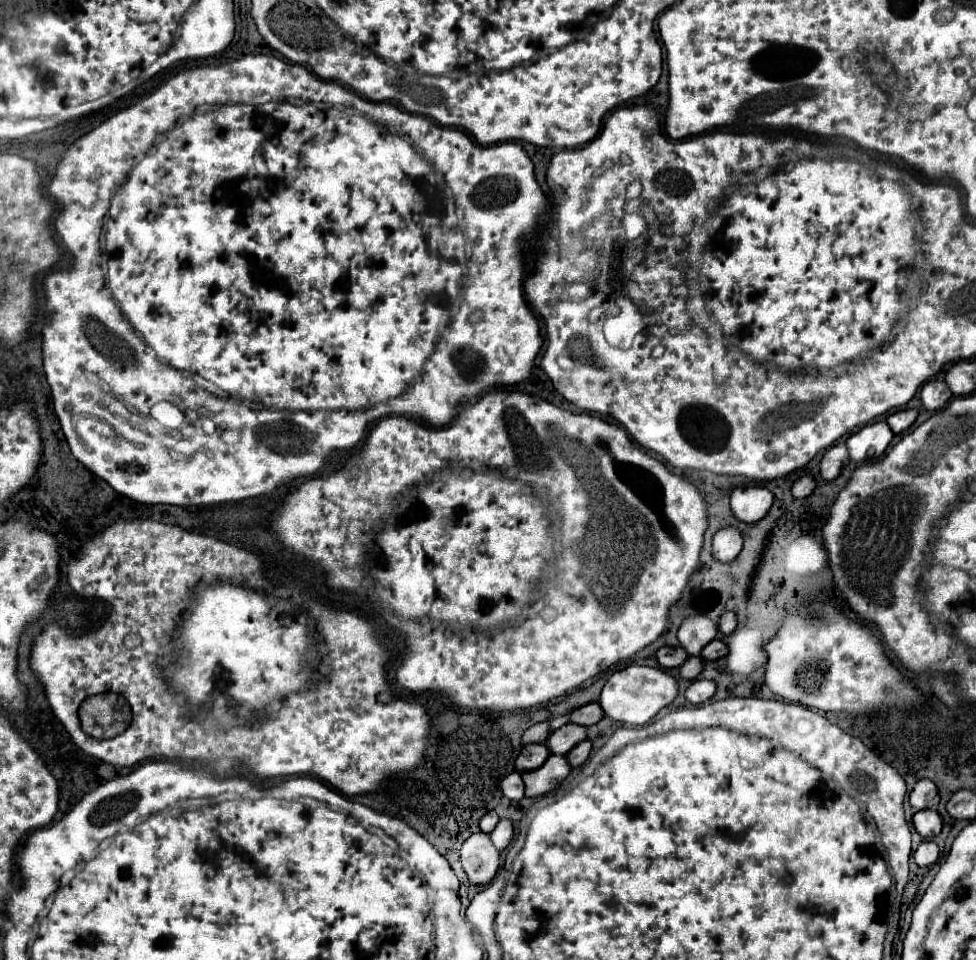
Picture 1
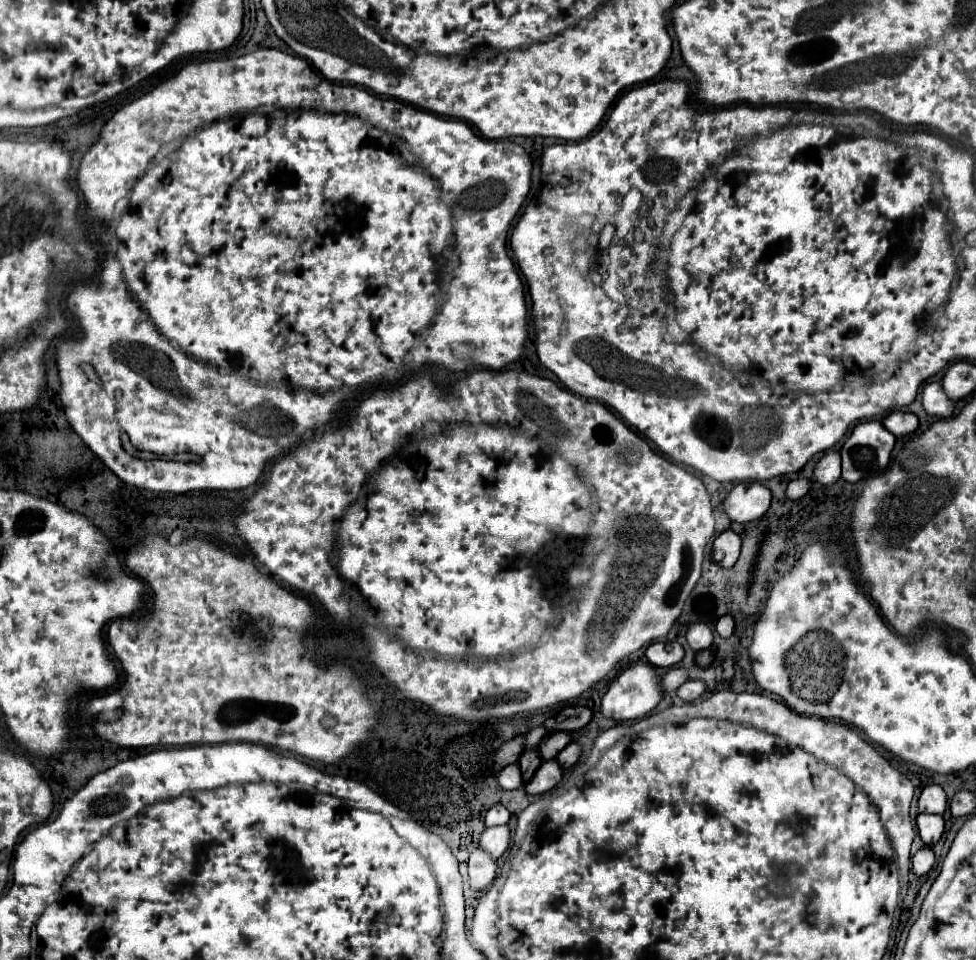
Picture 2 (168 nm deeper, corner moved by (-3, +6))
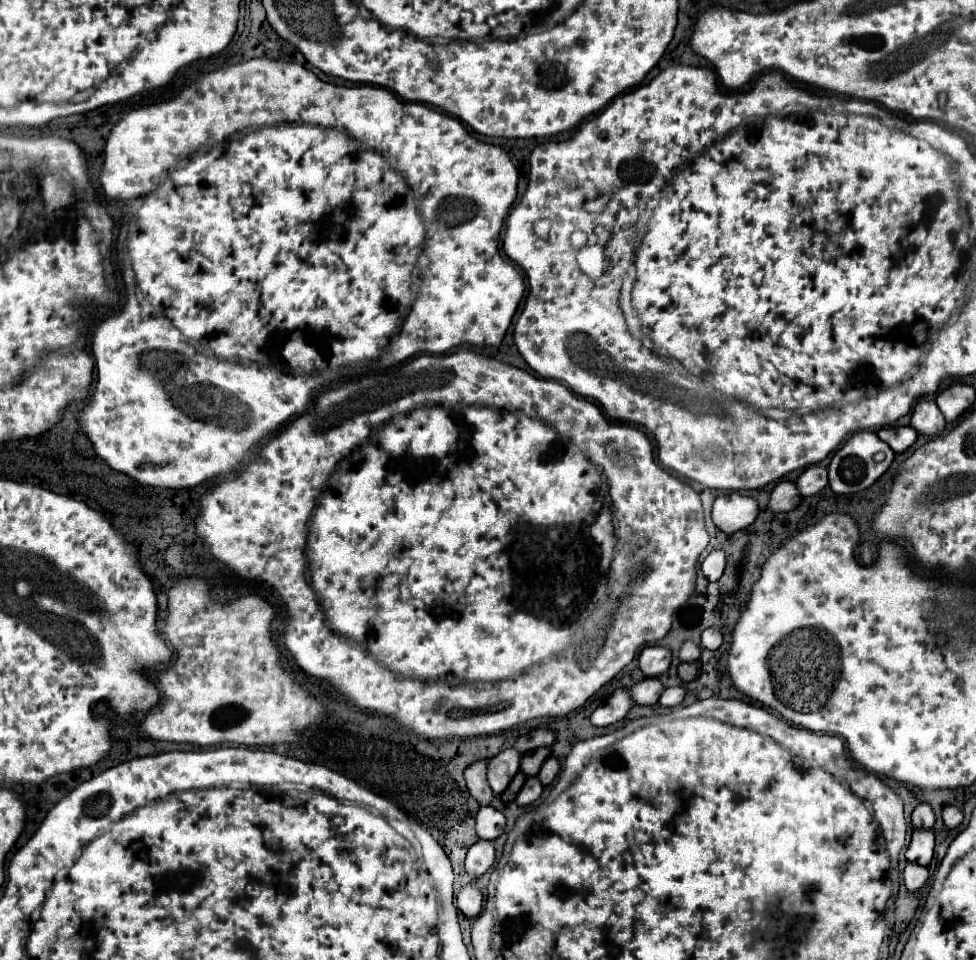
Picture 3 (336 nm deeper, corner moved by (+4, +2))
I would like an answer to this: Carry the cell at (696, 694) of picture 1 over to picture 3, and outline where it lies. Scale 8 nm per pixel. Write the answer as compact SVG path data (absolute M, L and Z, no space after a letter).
M668 687L668 689L664 689L662 691L662 695L660 695L660 705L662 707L676 707L676 705L680 705L682 703L682 699L684 699L684 687Z

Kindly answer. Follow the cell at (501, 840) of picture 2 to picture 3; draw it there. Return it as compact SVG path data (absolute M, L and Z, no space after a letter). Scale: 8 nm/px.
M478 841L468 849L466 855L466 873L470 881L478 881L494 863L494 845L490 841Z

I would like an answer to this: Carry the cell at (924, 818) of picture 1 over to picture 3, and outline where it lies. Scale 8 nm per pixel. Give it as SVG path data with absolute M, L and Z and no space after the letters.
M914 829L912 841L906 849L906 859L910 863L928 865L932 861L932 853L934 853L934 833L926 829Z

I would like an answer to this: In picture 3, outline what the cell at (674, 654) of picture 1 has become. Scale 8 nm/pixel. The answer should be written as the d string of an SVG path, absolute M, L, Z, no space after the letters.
M652 645L652 647L644 647L640 651L638 665L646 677L660 677L662 673L668 671L670 657L672 657L670 649L660 647L660 645Z

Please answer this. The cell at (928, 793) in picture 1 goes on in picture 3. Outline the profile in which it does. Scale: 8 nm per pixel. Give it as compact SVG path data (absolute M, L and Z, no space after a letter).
M920 803L912 813L912 825L916 829L932 829L934 827L934 813L928 803Z

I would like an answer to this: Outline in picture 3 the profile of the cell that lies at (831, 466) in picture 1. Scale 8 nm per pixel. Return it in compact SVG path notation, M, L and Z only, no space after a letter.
M812 465L808 469L804 469L804 473L798 477L796 481L798 491L802 497L810 497L816 495L818 491L822 491L828 485L828 471L822 465Z

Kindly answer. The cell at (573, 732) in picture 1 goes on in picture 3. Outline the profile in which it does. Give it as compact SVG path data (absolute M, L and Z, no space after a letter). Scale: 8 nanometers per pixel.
M542 747L542 749L536 749L532 753L526 753L522 755L520 759L520 771L526 775L526 777L534 777L538 775L542 763L550 757L550 749L548 747Z

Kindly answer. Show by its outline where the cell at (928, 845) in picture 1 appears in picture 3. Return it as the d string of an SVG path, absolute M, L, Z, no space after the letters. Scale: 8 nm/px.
M908 863L904 869L904 885L908 891L918 891L928 879L928 869L916 863Z

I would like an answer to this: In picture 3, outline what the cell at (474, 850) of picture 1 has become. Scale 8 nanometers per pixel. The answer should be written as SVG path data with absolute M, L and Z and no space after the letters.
M468 883L466 887L462 887L456 899L456 907L466 919L476 919L478 913L482 911L482 893L478 885Z

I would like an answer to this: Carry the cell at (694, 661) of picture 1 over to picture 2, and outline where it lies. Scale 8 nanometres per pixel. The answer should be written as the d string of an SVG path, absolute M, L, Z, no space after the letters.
M673 667L673 669L669 669L669 673L661 679L661 687L663 687L663 691L675 691L675 689L679 689L679 685L681 685L685 679L689 679L687 669L685 669L685 667Z

